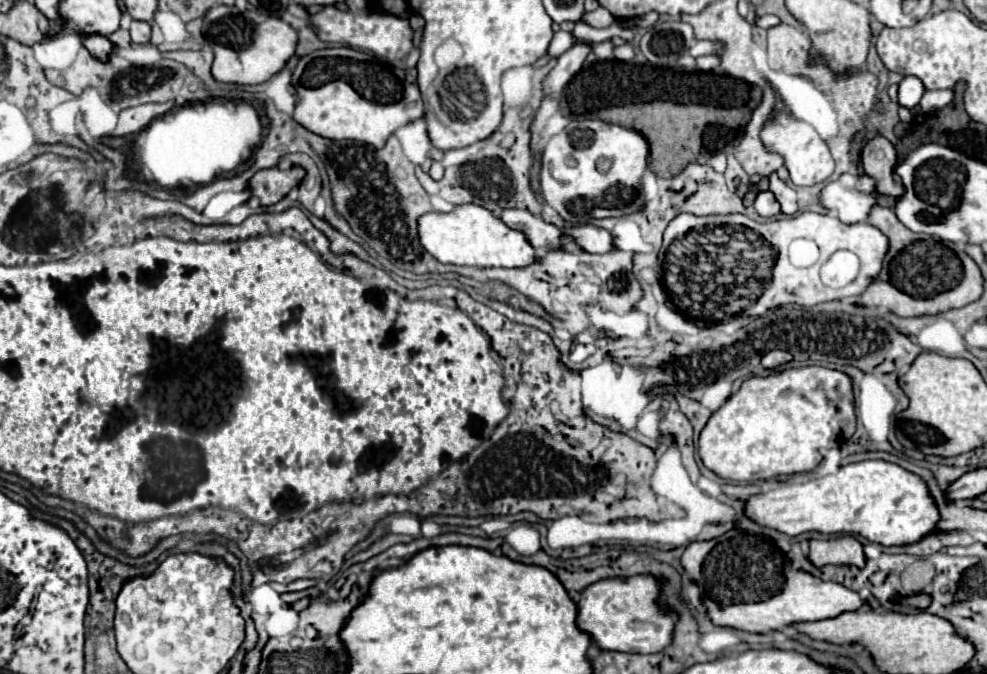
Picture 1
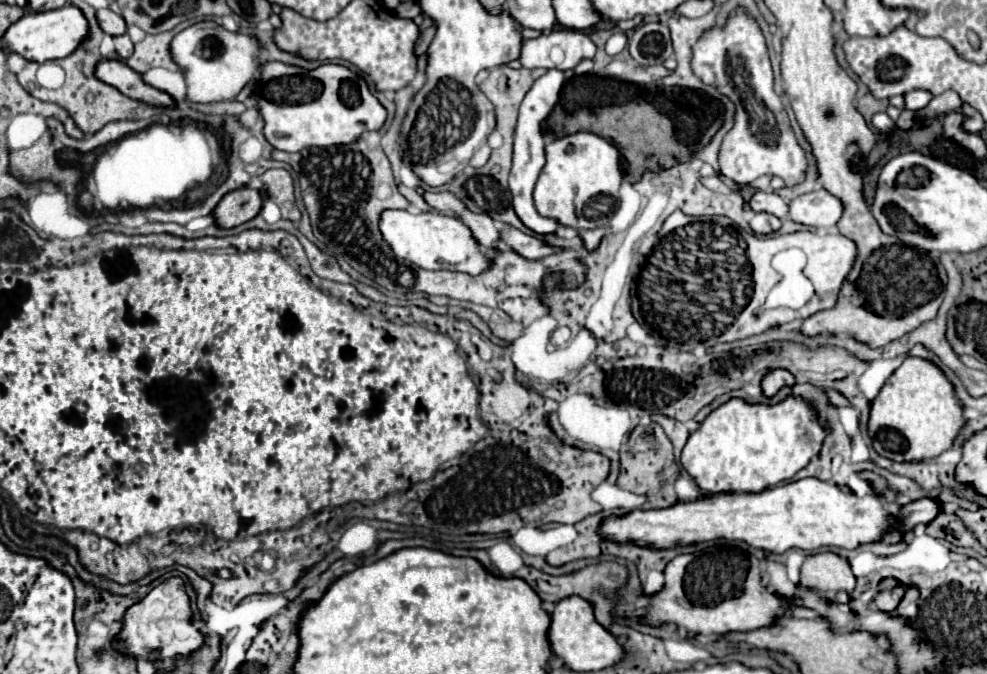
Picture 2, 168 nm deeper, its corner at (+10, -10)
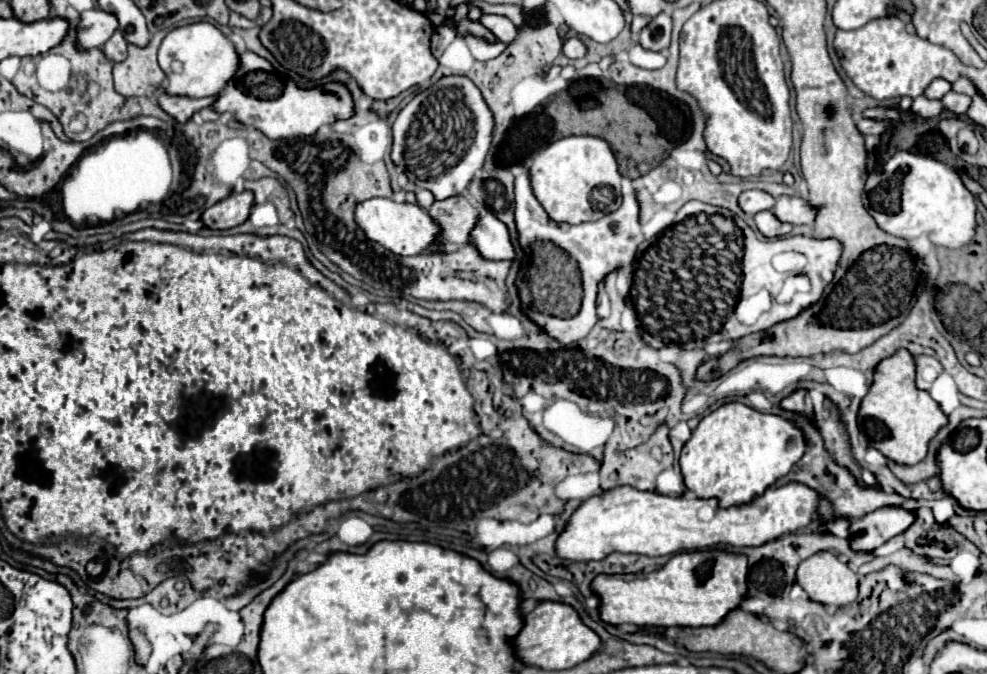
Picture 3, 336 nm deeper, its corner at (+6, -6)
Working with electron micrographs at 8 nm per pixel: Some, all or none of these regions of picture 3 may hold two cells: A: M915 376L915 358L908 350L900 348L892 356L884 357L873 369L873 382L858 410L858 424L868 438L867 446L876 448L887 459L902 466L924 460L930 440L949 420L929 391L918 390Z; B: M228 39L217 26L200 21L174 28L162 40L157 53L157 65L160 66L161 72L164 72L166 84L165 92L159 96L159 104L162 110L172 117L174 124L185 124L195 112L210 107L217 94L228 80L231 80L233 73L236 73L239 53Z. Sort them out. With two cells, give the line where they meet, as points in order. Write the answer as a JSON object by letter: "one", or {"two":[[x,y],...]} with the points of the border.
{"A":"one","B":{"two":[[164,92],[173,95],[187,95],[189,97],[214,97]]}}

